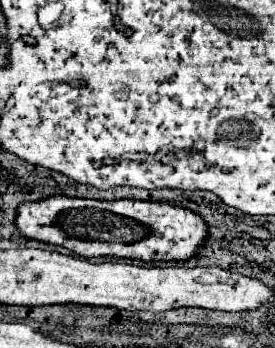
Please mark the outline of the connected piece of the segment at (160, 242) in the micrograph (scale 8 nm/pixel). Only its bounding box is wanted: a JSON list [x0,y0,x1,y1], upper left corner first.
[16,195,208,261]

